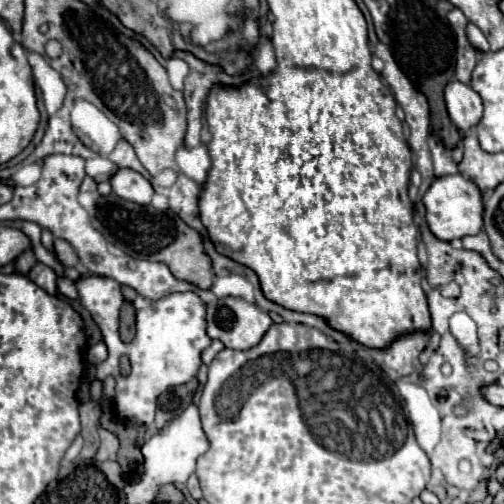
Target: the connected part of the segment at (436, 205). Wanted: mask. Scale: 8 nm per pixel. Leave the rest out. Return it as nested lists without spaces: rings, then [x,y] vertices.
[[[456,173],[456,175],[444,175],[444,177],[434,179],[430,189],[422,197],[422,201],[426,205],[428,229],[440,241],[452,241],[456,237],[460,239],[460,237],[476,235],[476,233],[482,231],[482,213],[484,213],[482,193],[464,175]]]

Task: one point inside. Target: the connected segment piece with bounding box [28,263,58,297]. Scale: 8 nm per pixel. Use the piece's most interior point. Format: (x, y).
(43, 276)

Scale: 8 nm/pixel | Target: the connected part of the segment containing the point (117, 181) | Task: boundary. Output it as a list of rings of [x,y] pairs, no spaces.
[[[120,169],[110,179],[110,183],[112,183],[114,193],[126,201],[132,201],[138,205],[150,205],[152,201],[152,195],[154,195],[152,183],[146,177],[142,177],[138,171]]]

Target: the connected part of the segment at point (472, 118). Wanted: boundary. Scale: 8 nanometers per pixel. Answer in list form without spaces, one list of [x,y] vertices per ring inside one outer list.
[[[454,79],[446,85],[444,97],[450,121],[458,129],[466,131],[478,125],[478,119],[482,119],[482,99],[470,85],[464,85]]]

